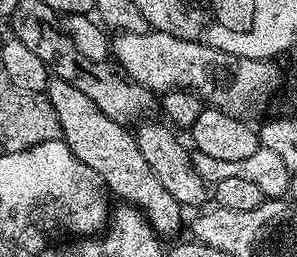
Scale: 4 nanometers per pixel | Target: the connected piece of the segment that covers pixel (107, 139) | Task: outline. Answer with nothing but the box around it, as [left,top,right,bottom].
[46,77,184,238]

